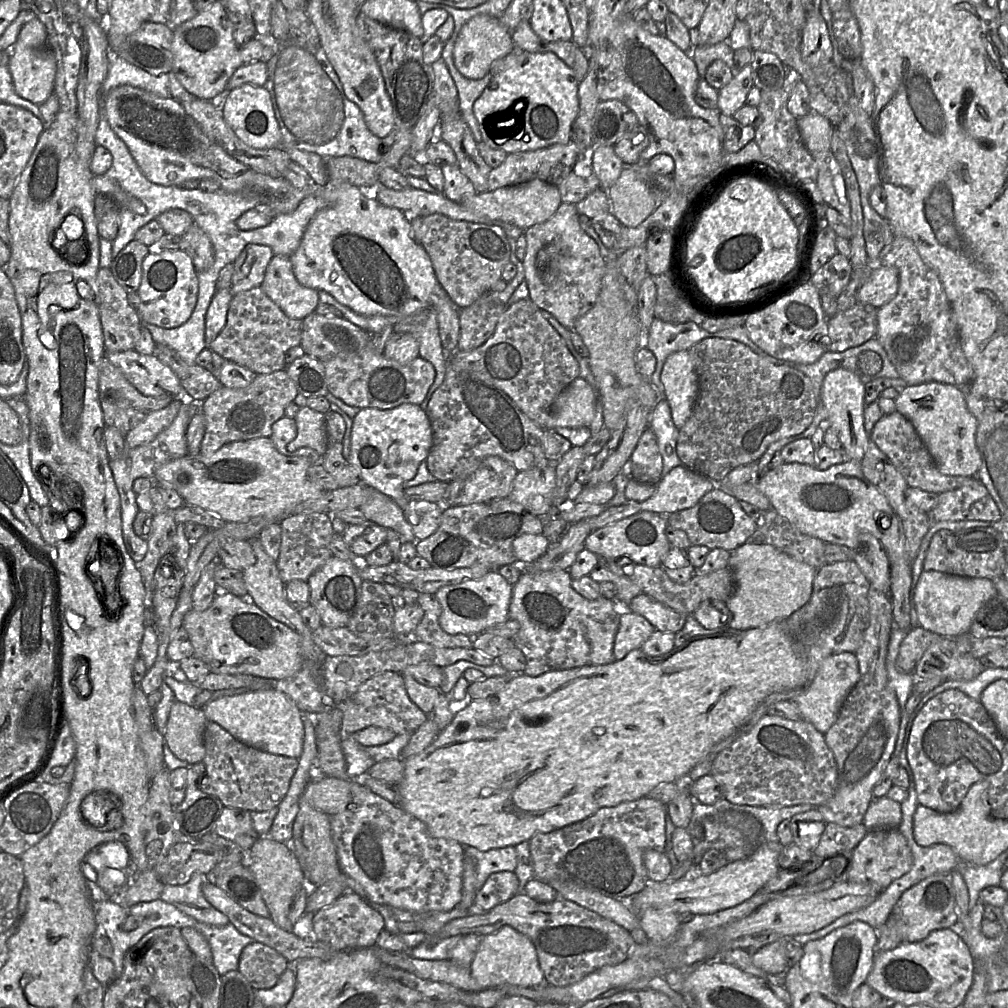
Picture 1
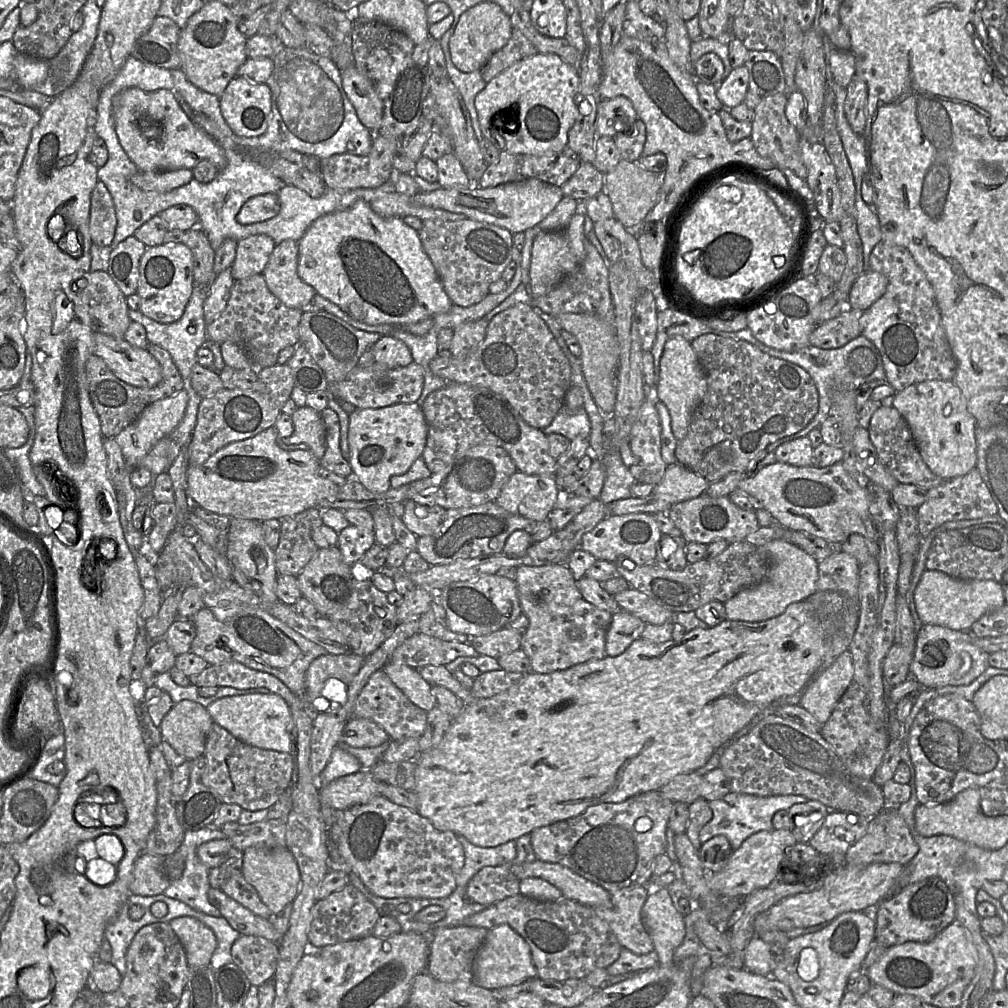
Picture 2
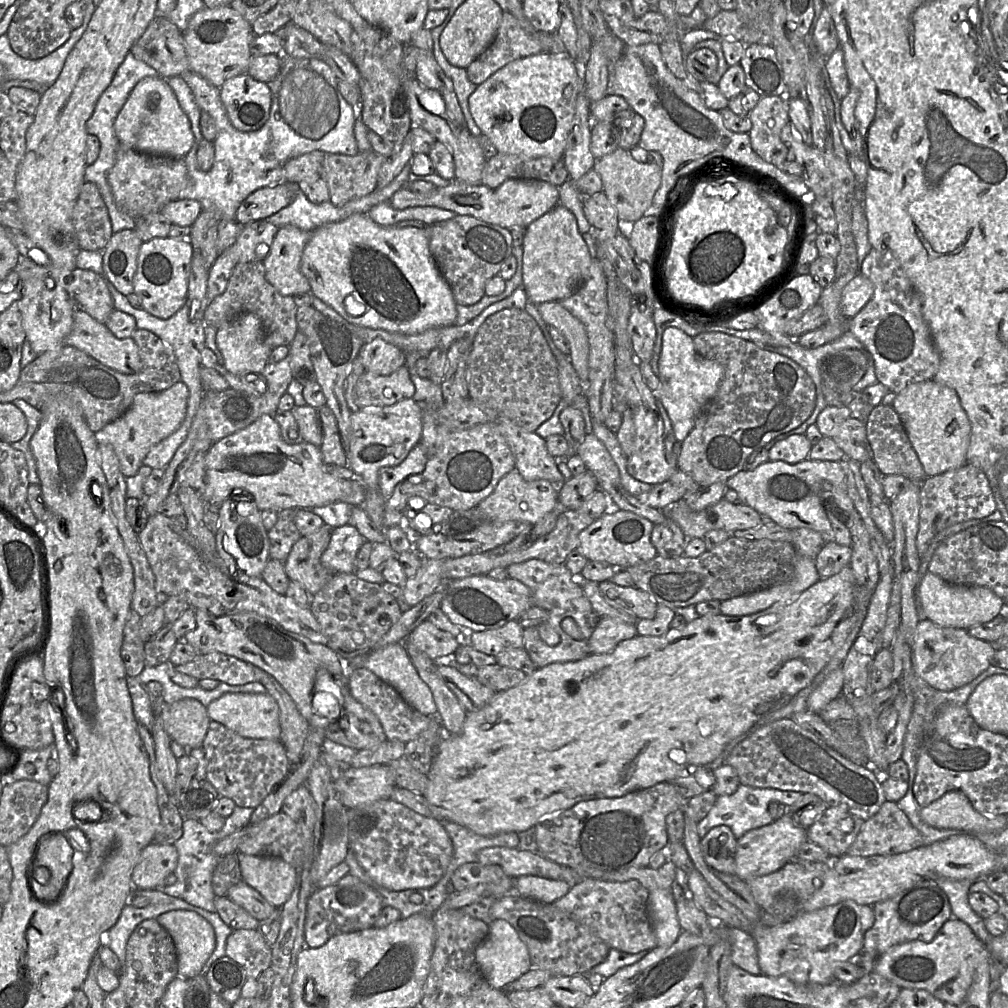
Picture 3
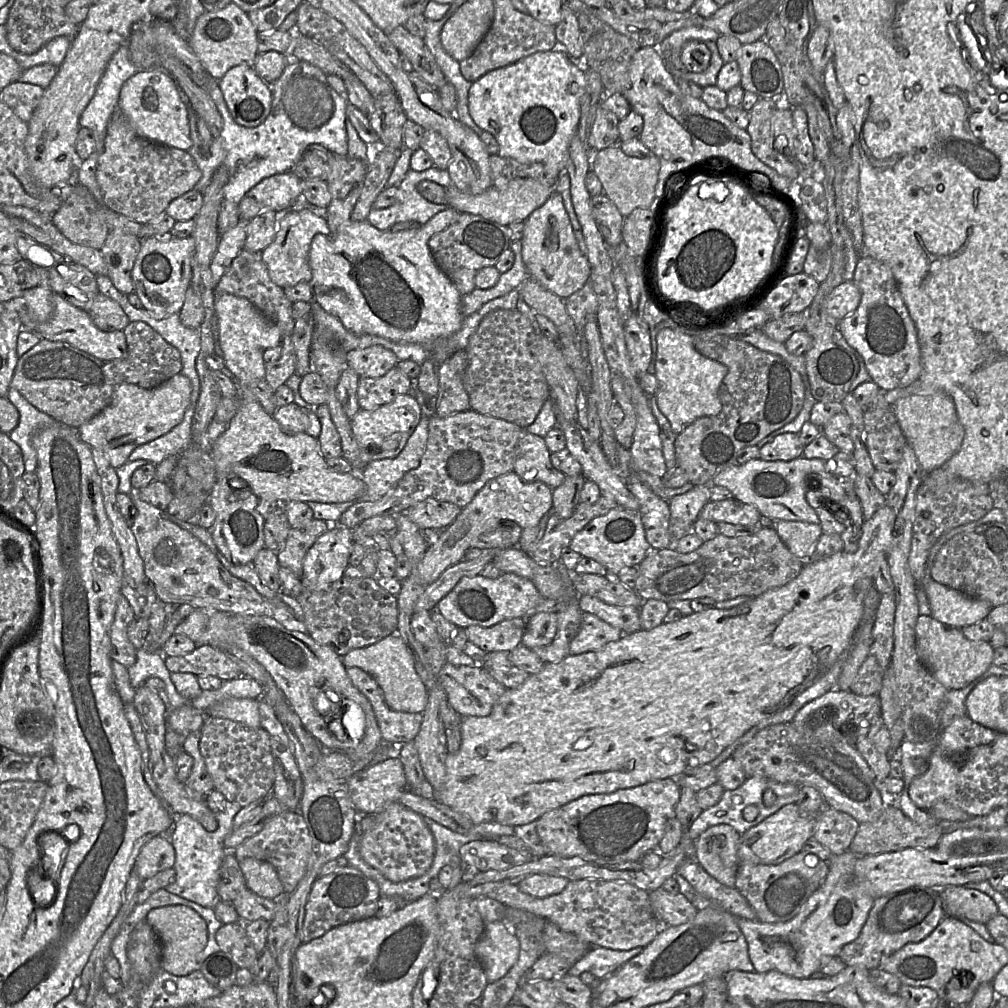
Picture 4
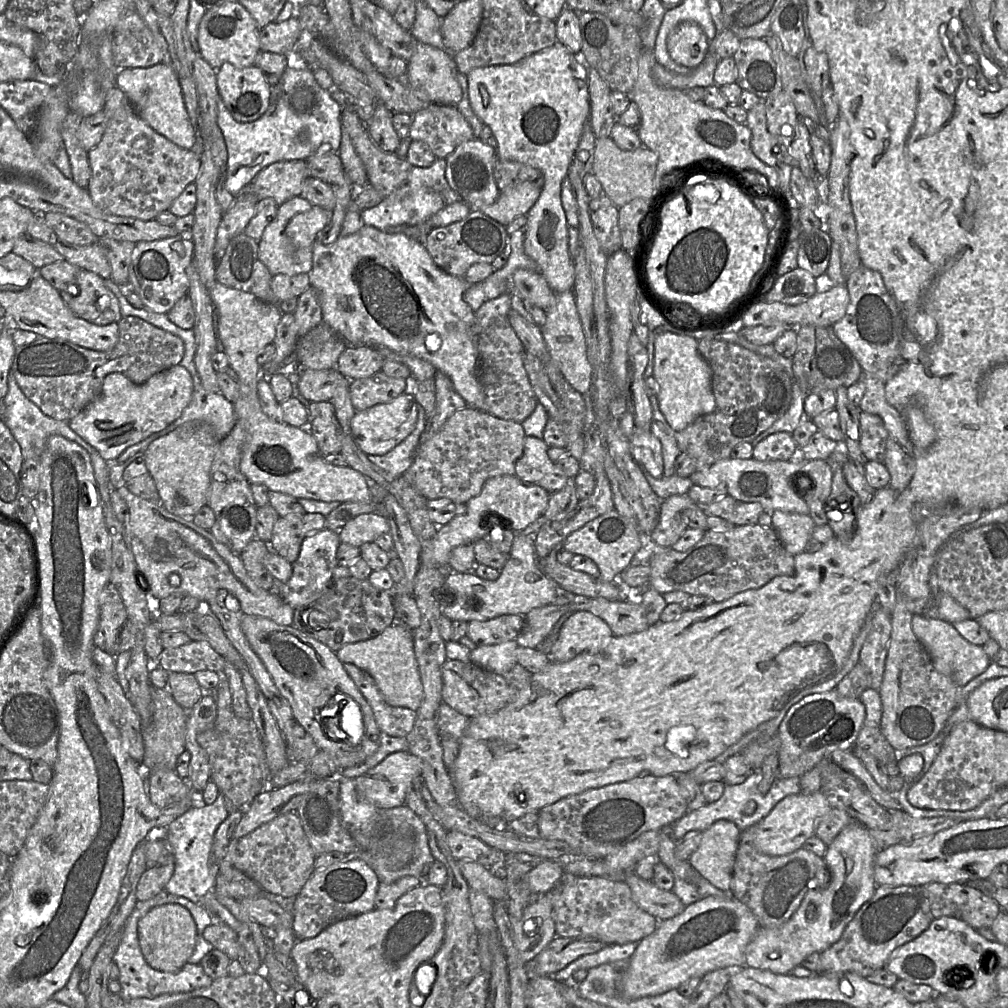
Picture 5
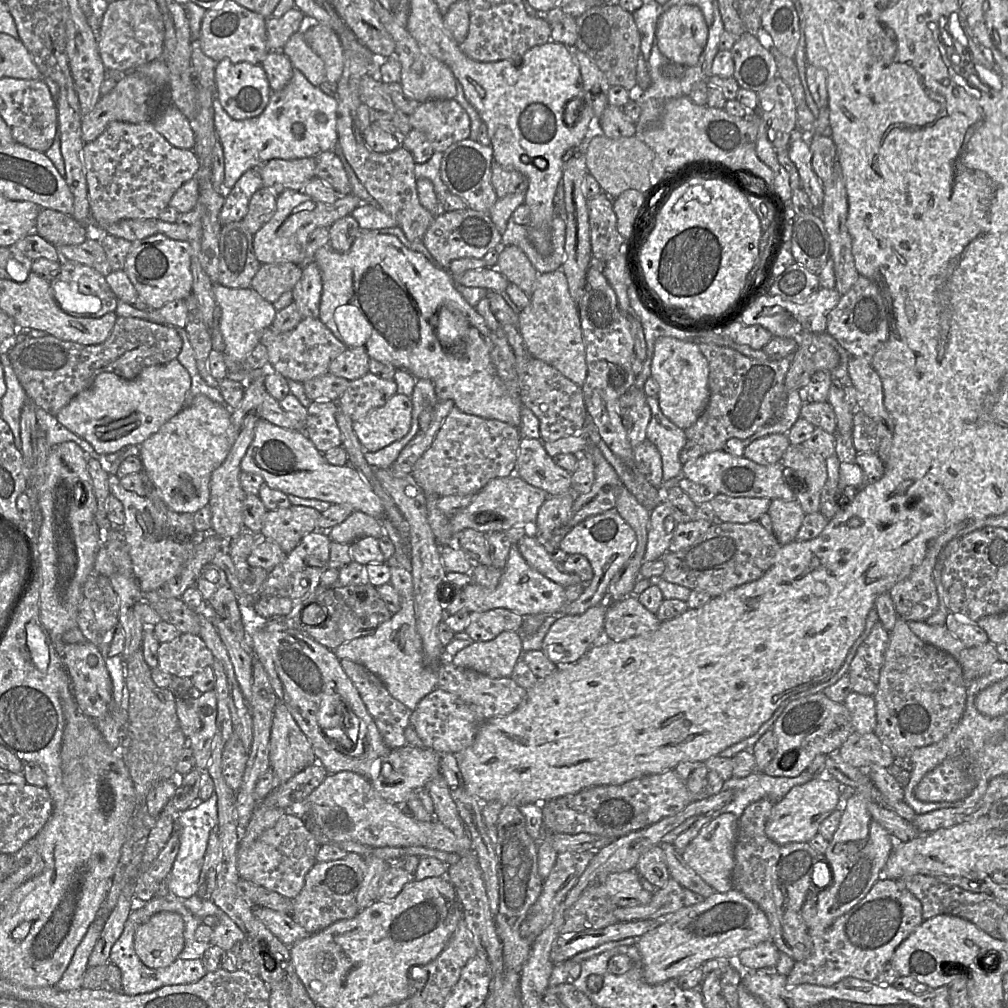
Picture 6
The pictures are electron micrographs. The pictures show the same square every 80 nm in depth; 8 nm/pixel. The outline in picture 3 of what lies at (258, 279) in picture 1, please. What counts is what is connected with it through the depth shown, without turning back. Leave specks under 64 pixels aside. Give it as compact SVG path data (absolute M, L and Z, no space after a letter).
M267 219L243 225L236 239L237 262L263 261L278 228Z

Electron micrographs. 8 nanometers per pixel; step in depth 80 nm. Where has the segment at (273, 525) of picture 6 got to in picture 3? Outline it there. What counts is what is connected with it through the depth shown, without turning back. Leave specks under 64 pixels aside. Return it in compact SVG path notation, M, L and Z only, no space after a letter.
M324 523L315 533L302 535L283 562L290 581L300 583L310 596L321 590L335 575L321 563L322 554L330 542L332 529Z

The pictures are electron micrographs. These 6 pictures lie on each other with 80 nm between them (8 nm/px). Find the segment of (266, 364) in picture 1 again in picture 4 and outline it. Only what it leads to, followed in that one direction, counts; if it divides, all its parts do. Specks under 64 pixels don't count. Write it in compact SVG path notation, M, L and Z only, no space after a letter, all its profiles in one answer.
M242 249L234 258L226 273L221 277L216 286L216 293L228 293L246 298L263 315L279 326L282 338L286 335L292 335L295 327L295 320L292 316L292 302L286 297L284 289L270 279L260 253L253 253Z

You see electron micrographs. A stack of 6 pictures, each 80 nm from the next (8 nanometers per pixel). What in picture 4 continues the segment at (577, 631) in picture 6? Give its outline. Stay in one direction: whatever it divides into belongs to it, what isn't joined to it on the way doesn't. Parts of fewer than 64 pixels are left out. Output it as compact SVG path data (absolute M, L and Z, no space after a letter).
M583 612L579 632L569 646L569 655L601 649L622 636L623 632L620 629L604 622L596 615Z

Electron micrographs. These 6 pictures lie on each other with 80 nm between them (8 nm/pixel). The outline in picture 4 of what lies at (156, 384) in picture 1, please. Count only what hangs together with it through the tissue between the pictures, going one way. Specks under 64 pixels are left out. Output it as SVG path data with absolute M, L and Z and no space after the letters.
M53 293L53 313L50 319L38 325L35 331L41 338L64 341L101 360L110 361L124 358L127 342L123 331L104 332L98 328L89 314L66 301L60 294Z

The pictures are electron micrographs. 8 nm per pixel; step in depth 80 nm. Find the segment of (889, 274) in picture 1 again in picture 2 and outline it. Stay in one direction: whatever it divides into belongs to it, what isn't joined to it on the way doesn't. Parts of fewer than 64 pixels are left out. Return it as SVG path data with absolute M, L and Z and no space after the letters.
M865 270L850 289L848 308L865 311L886 291L887 278L876 271Z

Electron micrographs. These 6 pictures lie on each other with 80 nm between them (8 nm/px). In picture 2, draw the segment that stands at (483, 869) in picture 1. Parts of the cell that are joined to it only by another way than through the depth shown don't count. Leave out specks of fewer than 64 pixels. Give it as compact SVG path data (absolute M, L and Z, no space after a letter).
M457 835L464 850L464 866L457 875L457 887L466 887L472 877L483 867L508 866L515 862L517 855L516 840L495 847L479 847L465 837Z

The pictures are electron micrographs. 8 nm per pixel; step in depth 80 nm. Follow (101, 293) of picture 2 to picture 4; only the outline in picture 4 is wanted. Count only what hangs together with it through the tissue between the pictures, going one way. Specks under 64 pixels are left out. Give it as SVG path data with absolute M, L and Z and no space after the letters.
M63 262L48 270L48 280L52 290L67 300L67 289L76 287L83 291L88 301L100 293L96 275L74 262Z

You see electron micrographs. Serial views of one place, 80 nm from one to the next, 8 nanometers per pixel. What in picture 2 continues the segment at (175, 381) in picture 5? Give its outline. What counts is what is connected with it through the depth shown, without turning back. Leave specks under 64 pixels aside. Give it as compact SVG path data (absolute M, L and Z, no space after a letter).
M185 389L175 396L158 400L148 405L138 419L113 438L121 447L125 463L130 470L130 479L136 489L142 489L152 483L154 475L146 468L138 466L152 447L163 437L168 436L182 421L188 404Z

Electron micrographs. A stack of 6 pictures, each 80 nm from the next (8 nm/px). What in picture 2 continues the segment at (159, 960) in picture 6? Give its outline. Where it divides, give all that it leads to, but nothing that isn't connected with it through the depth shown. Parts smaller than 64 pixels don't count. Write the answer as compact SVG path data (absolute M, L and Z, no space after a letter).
M181 916L169 923L182 943L190 969L209 966L217 946L213 931L194 917Z

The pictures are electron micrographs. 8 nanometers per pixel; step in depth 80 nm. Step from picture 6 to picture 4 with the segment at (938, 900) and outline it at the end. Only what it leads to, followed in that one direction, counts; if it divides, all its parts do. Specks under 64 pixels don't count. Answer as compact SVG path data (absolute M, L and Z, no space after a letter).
M947 886L938 889L945 917L986 924L999 914L994 900L979 890L965 886Z

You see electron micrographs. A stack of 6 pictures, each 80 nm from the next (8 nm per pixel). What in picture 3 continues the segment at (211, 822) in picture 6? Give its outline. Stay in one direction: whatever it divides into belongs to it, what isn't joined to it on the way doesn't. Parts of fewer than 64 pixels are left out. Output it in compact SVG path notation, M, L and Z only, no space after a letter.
M236 806L233 812L225 818L223 827L217 831L209 831L198 820L184 819L182 836L174 843L178 854L176 868L173 872L176 876L176 881L171 885L161 887L161 890L165 894L182 899L193 906L209 912L216 912L212 876L220 857L214 852L213 846L217 841L248 826L253 811L253 808Z

